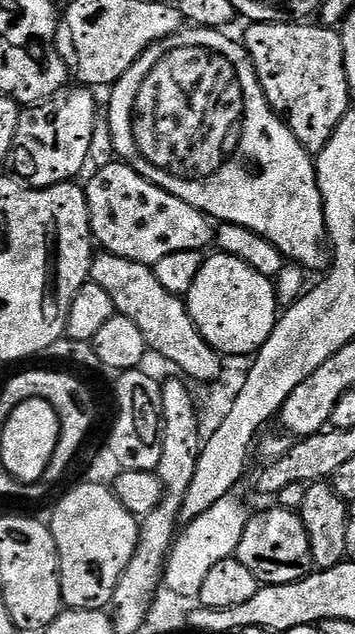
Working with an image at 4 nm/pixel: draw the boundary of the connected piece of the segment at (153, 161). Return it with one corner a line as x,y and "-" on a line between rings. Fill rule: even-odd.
191,26
189,29
183,29
181,31
177,31
175,35
172,37
168,37
167,39
162,39
158,43
152,44
145,51
145,53
139,57
136,62
131,65
128,69
128,73
124,73
124,77
119,79
117,83
114,84
112,90
109,92
110,95
110,113
108,113
108,120
111,127
111,137
112,141
115,142
115,153
117,158
128,164
132,169
136,169
136,173
140,173
144,176
148,181
152,181
157,185
160,189
164,189
168,193
172,193
172,197
180,197
180,201
188,201
188,205
192,205
196,210
202,211
205,215
209,215
211,220
221,221
222,223
235,223
236,225
240,225
244,229
252,229
256,233
260,233
260,237
264,237
268,241
272,241
272,245
276,245
276,249
280,249
280,253
283,257
285,257
291,264
297,265
303,269
309,269
309,267
314,267
318,262
322,259
322,243
324,247
324,240
327,238
326,234
326,214
324,213
324,209
322,208
322,194
320,193
320,189
318,188
318,172
316,170
315,160
312,158
311,152
308,152
302,148
300,145
300,141
296,141
296,137
294,134
290,132
290,126
286,124
284,120
282,120
281,115
277,115
271,107
270,102
268,101
268,97
264,93
264,89
260,85
260,81
258,80
258,74
256,73
256,69
254,68
254,63
250,60
250,54
246,52
245,46
241,42
238,43
234,39
229,39
226,36
227,32
222,29
215,29
212,27
195,27
-
198,45
204,45
204,47
212,47
212,49
218,49
218,51
222,51
222,53
226,53
232,61
234,61
234,65
238,67
238,71
240,71
240,79
242,79
242,83
244,83
244,93
246,93
246,107
248,107
248,113
246,113
246,133
244,133
244,141
242,141
242,147
240,147
240,151
238,151
238,155
236,155
236,159
220,173
220,175
216,175
214,179
208,179
208,131
210,131
210,127
212,125
204,125
204,123
200,123
198,127
196,127
196,135
200,135
200,139
204,141
204,149
206,149
206,181
202,181
202,183
184,183
184,181
180,181
180,175
182,175
182,151
178,151
178,181
174,179
174,151
170,151
170,155
166,155
166,161
162,163
162,157
160,157
160,125
158,125
158,121
160,121
160,115
158,115
158,109
160,109
160,79
156,77
156,73
158,73
158,69
162,67
162,65
166,65
166,61
174,55
174,53
178,53
178,51
202,51
202,49
198,49

